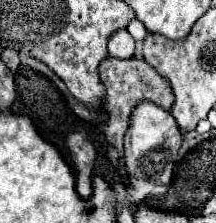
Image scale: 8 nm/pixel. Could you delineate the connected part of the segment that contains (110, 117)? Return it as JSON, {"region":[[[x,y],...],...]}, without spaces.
{"region":[[[108,57],[100,65],[100,77],[102,77],[102,83],[106,85],[106,99],[104,99],[106,119],[104,117],[100,119],[102,123],[98,123],[96,131],[102,131],[106,135],[106,141],[116,149],[120,149],[122,153],[122,137],[128,129],[128,117],[134,105],[138,105],[138,101],[142,99],[148,99],[148,101],[154,101],[156,105],[162,105],[164,109],[170,109],[170,89],[166,89],[166,81],[158,77],[156,69],[150,69],[146,61],[138,61],[138,59],[122,61],[122,59]]]}

